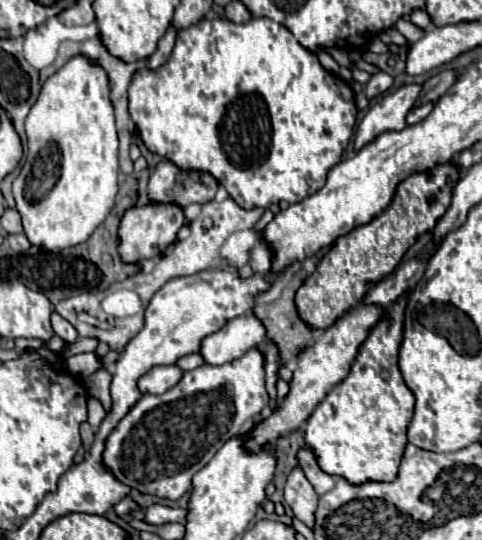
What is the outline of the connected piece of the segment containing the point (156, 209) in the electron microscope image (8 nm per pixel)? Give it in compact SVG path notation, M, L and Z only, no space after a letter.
M149 202L147 206L129 208L119 226L119 254L125 262L139 262L151 256L161 256L169 244L175 242L179 228L185 224L183 208L177 204L157 204Z

